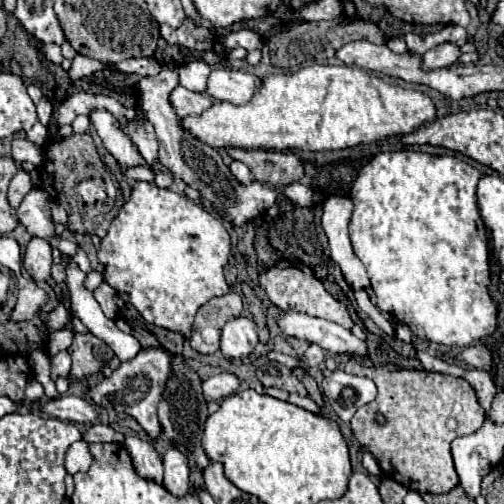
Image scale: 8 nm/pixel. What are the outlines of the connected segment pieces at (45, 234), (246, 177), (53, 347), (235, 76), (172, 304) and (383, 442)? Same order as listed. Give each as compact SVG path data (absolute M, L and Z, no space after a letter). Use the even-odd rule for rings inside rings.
M31 188L27 192L21 200L21 210L17 208L17 218L31 236L43 238L45 242L51 242L57 236L51 216L51 198L49 194L43 194L41 188Z
M233 160L231 162L231 172L235 174L235 178L239 180L239 182L243 182L243 184L247 184L247 182L251 182L253 178L251 178L251 172L249 172L249 168L243 164L243 162L237 162L237 160Z
M59 330L59 332L51 332L49 340L47 340L47 356L55 356L59 350L67 350L71 346L73 340L73 330Z
M213 68L207 78L207 94L217 100L227 100L231 104L243 104L251 94L255 94L255 82L259 76L247 74L243 70Z
M149 182L135 184L129 202L125 202L117 218L111 222L107 236L101 240L97 256L105 264L105 282L115 290L129 292L131 304L149 324L181 332L185 336L189 334L191 322L201 304L231 292L223 276L223 268L231 256L231 240L223 224L203 206Z
M349 360L343 368L349 374L367 376L377 386L377 398L355 412L351 430L359 444L367 446L377 458L387 478L415 492L445 494L457 486L457 474L449 444L457 436L477 432L485 422L485 410L475 398L475 390L463 378L425 370L399 370L391 364L379 368L359 366ZM375 414L385 416L385 424L377 424Z

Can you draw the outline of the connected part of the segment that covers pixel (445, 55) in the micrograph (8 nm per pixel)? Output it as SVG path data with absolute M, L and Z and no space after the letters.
M451 42L439 44L421 56L421 70L447 68L455 64L457 58L459 58L459 46L451 46Z

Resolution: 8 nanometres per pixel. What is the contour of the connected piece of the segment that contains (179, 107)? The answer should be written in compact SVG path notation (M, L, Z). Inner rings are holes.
M177 86L171 96L171 106L177 112L179 118L185 118L187 114L201 114L203 110L207 110L207 106L211 106L211 98L199 92L191 92L183 86Z

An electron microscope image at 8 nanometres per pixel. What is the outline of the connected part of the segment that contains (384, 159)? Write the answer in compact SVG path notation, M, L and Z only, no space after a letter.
M399 150L399 152L381 152L377 154L367 166L361 168L359 176L355 178L351 186L349 198L355 204L351 222L349 222L349 232L351 232L351 242L357 258L365 264L371 280L371 288L377 298L377 308L383 312L389 312L391 316L397 318L397 322L405 324L411 328L413 336L419 340L443 344L447 348L453 346L469 346L471 342L483 340L485 336L495 332L495 320L497 320L497 308L489 298L487 286L489 286L489 248L487 248L487 228L483 226L483 220L479 216L477 208L477 198L475 198L475 186L479 182L481 174L473 166L469 166L463 160L457 160L453 156L429 156L425 152L415 152L415 150Z

